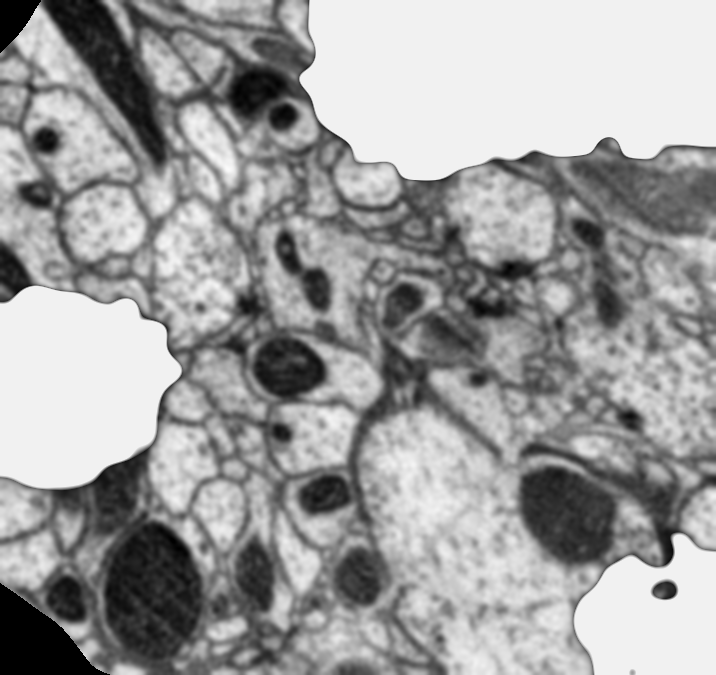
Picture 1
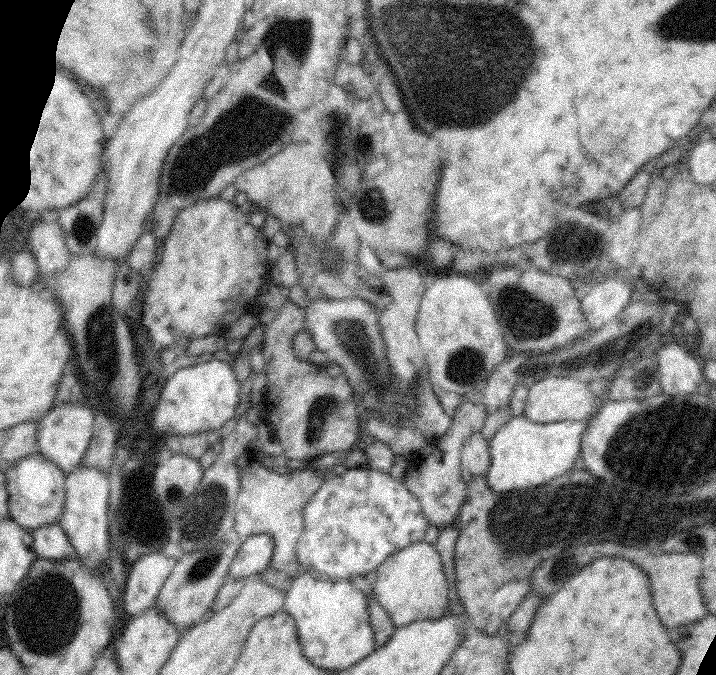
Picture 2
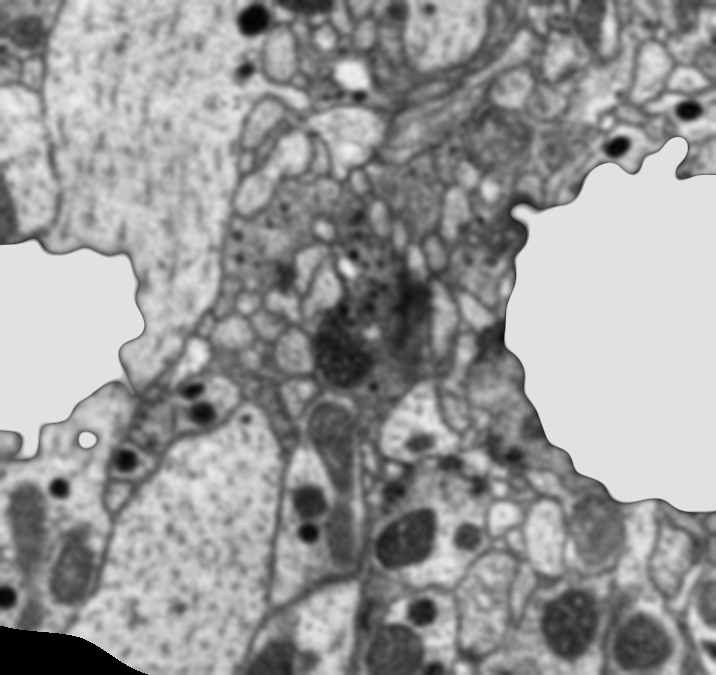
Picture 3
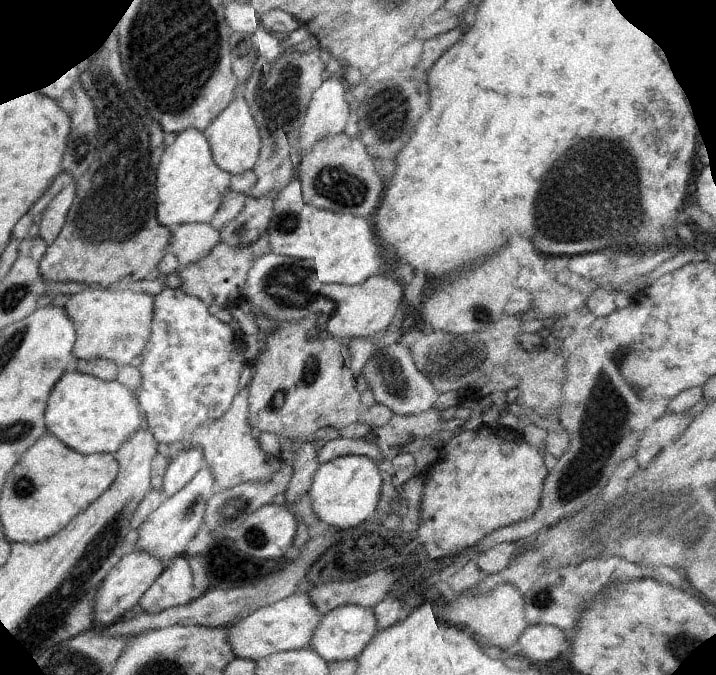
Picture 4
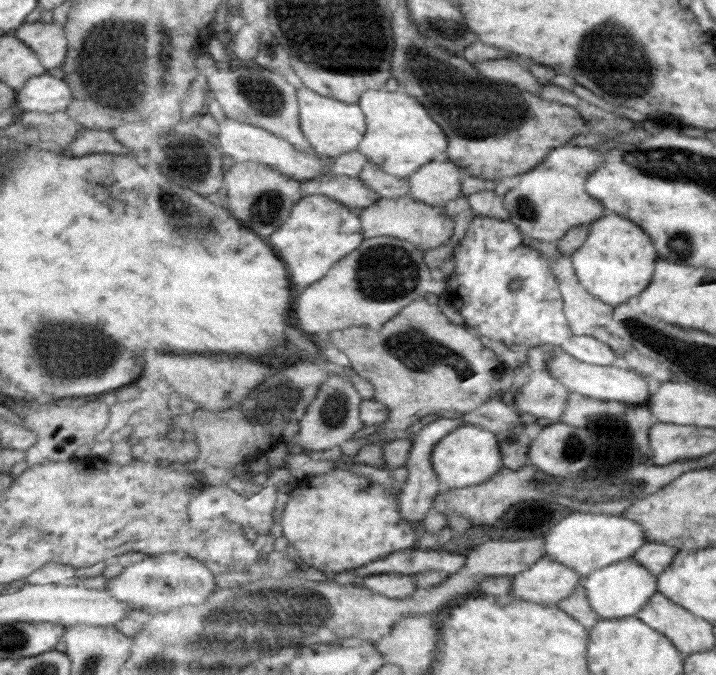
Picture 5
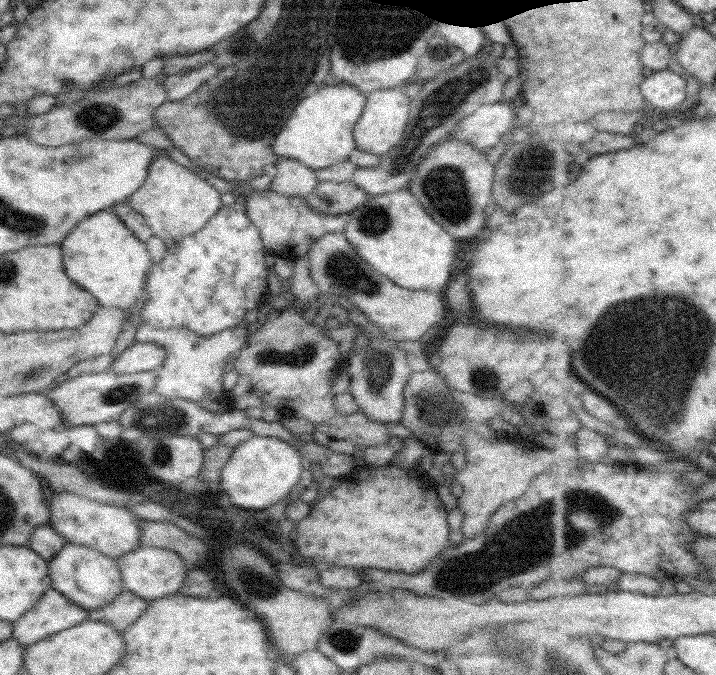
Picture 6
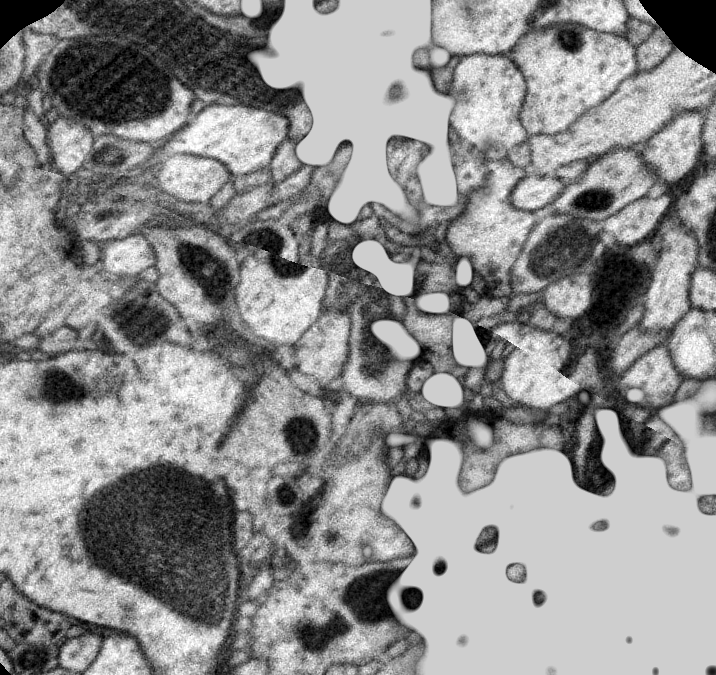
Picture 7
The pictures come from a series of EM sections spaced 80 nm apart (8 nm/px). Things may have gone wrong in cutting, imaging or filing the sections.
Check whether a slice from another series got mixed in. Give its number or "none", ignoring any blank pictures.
3

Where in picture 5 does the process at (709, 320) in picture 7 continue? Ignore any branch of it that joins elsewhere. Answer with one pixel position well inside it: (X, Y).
(620, 591)

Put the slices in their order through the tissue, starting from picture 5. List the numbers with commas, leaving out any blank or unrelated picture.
5, 1, 4, 6, 2, 7

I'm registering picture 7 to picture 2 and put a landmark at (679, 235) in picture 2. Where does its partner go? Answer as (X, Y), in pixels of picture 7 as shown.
(40, 282)

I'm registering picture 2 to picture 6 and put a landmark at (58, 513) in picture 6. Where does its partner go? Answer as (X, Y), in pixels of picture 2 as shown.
(78, 538)

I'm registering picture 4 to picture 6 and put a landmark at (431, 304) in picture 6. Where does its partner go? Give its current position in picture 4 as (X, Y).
(389, 281)

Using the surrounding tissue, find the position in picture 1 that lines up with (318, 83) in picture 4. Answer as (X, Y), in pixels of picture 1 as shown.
(291, 599)

